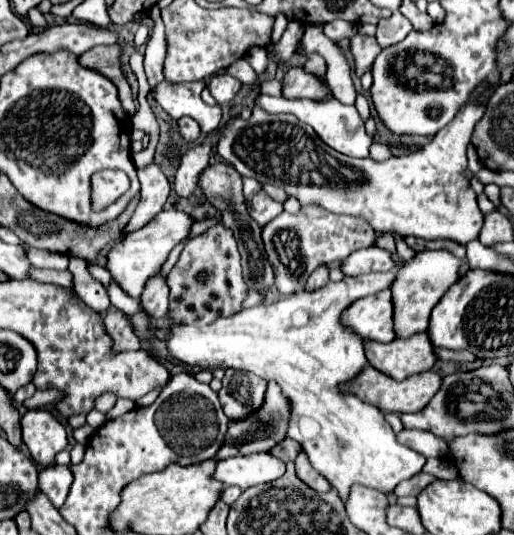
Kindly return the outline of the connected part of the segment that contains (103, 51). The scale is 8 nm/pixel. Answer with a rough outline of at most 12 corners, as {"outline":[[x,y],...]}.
{"outline":[[99,45],[81,55],[83,67],[93,67],[119,89],[125,113],[135,113],[131,87],[121,69],[123,49]]}

